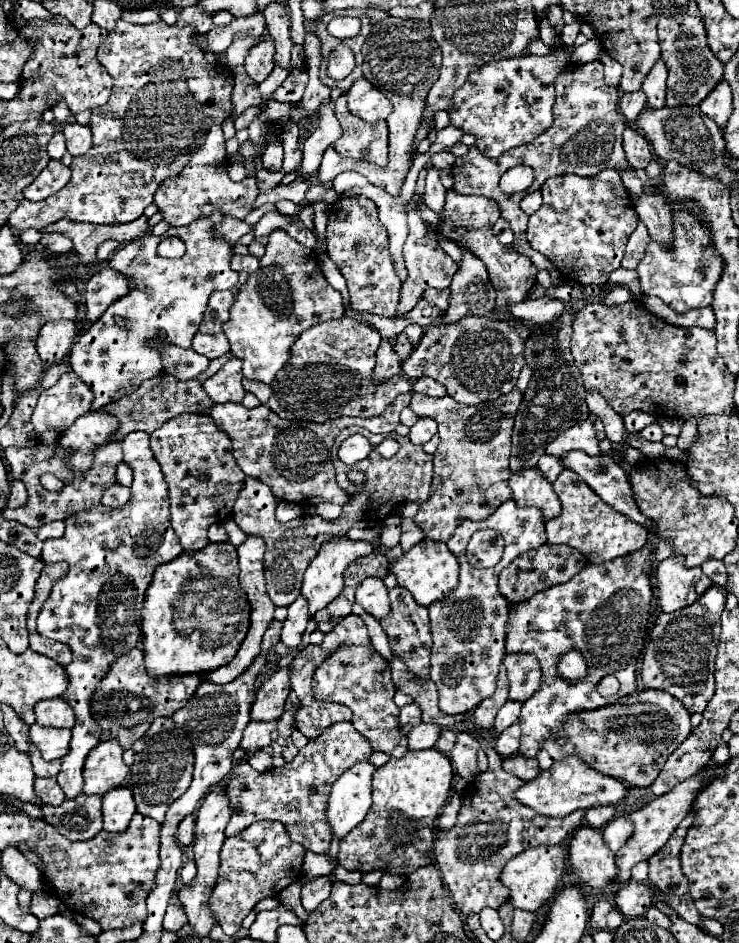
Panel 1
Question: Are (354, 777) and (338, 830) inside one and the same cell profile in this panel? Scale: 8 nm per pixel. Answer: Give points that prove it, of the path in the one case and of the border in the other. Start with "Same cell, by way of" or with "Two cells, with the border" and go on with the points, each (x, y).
Same cell, by way of (349, 801), (344, 824)

